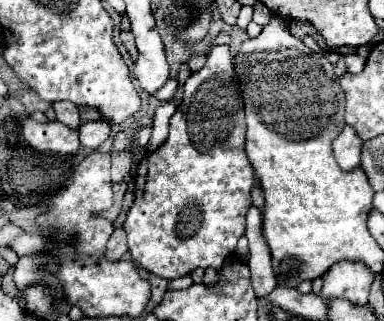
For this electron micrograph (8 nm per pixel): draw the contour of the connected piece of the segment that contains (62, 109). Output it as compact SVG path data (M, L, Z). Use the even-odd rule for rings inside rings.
M55 102L55 104L53 104L53 110L55 110L57 120L59 120L61 124L67 124L69 128L79 130L81 118L79 118L79 108L77 108L75 104L71 104L71 102Z

